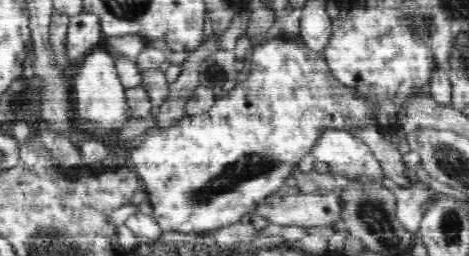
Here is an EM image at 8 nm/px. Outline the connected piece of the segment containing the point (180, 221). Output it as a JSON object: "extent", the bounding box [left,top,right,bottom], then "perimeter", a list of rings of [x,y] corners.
{"extent":[128,36,381,233],"perimeter":[[[280,36],[280,37],[278,37],[278,38],[274,38],[274,39],[271,39],[271,41],[267,41],[267,42],[266,42],[266,43],[263,43],[263,44],[258,44],[258,45],[256,45],[256,46],[253,46],[253,47],[252,47],[252,48],[253,48],[253,54],[252,54],[252,55],[251,55],[251,56],[250,56],[250,57],[251,57],[251,58],[250,58],[250,59],[249,59],[249,61],[250,61],[250,71],[249,71],[249,75],[248,75],[248,77],[247,77],[247,79],[245,79],[245,81],[242,81],[242,82],[241,82],[241,83],[237,83],[237,84],[236,84],[236,85],[231,85],[231,86],[230,86],[230,87],[229,87],[229,88],[228,88],[228,89],[227,89],[227,91],[226,91],[226,93],[225,93],[225,94],[224,94],[224,95],[223,95],[223,96],[221,96],[221,98],[220,98],[220,99],[216,99],[216,100],[215,100],[215,102],[214,102],[214,105],[213,105],[213,106],[212,106],[212,107],[211,107],[211,108],[210,108],[210,109],[209,109],[209,111],[207,111],[207,112],[205,112],[205,113],[201,113],[201,115],[191,115],[191,116],[188,116],[188,115],[185,115],[185,116],[183,116],[183,117],[182,117],[182,118],[181,118],[181,119],[180,119],[180,120],[179,120],[179,121],[178,121],[178,123],[177,123],[177,124],[175,124],[175,125],[172,125],[172,126],[171,126],[171,127],[168,127],[168,128],[167,128],[167,129],[158,129],[158,128],[155,128],[155,127],[154,127],[154,128],[153,128],[153,127],[151,127],[151,128],[149,128],[149,129],[148,129],[148,130],[147,130],[147,131],[145,131],[145,133],[142,133],[142,134],[141,134],[141,138],[143,138],[143,143],[139,143],[139,145],[137,145],[137,147],[135,147],[135,148],[132,148],[132,149],[131,149],[131,153],[130,153],[130,155],[131,155],[131,157],[130,157],[130,159],[129,159],[129,161],[128,161],[128,164],[132,164],[132,165],[133,165],[133,166],[134,166],[134,167],[135,167],[135,169],[136,169],[136,172],[137,172],[137,173],[138,173],[138,177],[139,177],[139,178],[140,178],[140,179],[142,179],[142,180],[143,180],[143,185],[144,185],[144,187],[145,187],[145,188],[146,188],[146,193],[147,193],[147,195],[148,195],[148,198],[147,198],[147,200],[148,200],[148,201],[149,201],[149,203],[150,203],[150,204],[151,204],[151,207],[152,207],[152,208],[153,208],[153,216],[155,216],[155,221],[157,221],[157,224],[159,224],[159,226],[161,226],[161,233],[164,233],[164,232],[165,232],[165,231],[179,231],[179,232],[181,232],[181,233],[193,233],[193,232],[195,232],[195,233],[202,233],[202,232],[205,232],[205,233],[207,233],[207,232],[209,232],[209,231],[215,231],[215,232],[216,232],[216,233],[217,233],[217,232],[218,232],[218,231],[219,231],[219,230],[221,230],[221,229],[224,229],[224,228],[226,228],[226,227],[227,227],[227,226],[228,226],[228,225],[231,225],[231,224],[233,224],[233,223],[237,223],[237,222],[239,222],[239,221],[240,221],[240,220],[242,220],[242,219],[244,219],[244,220],[245,220],[245,219],[246,219],[246,218],[247,218],[247,216],[248,216],[248,214],[249,214],[249,213],[251,213],[251,211],[253,211],[253,209],[255,209],[255,207],[259,207],[259,205],[261,205],[261,203],[263,203],[263,199],[267,199],[267,198],[269,198],[269,195],[272,195],[272,194],[273,194],[273,193],[275,193],[275,192],[277,192],[277,191],[279,191],[279,189],[280,189],[280,187],[282,187],[282,186],[283,186],[283,185],[284,185],[284,183],[285,183],[285,181],[286,181],[286,179],[287,179],[287,178],[288,178],[288,177],[289,177],[289,175],[291,175],[291,173],[293,173],[293,171],[295,171],[295,169],[298,169],[298,167],[297,167],[297,163],[299,163],[299,161],[301,161],[301,159],[303,159],[303,157],[305,157],[305,155],[309,155],[309,153],[311,153],[311,151],[312,151],[312,149],[313,149],[313,147],[315,147],[315,143],[317,143],[317,139],[319,139],[319,135],[321,135],[321,133],[323,133],[323,131],[325,131],[325,129],[340,129],[340,130],[341,130],[341,131],[349,131],[349,132],[351,132],[351,133],[352,133],[352,134],[353,134],[353,133],[355,133],[355,127],[367,127],[367,126],[369,126],[369,125],[373,125],[373,126],[375,126],[375,125],[377,125],[377,126],[378,126],[378,127],[380,127],[380,128],[381,128],[381,126],[379,126],[379,125],[378,125],[378,124],[377,124],[377,123],[376,123],[376,117],[375,117],[375,112],[373,112],[373,109],[375,109],[375,104],[373,104],[373,100],[371,100],[371,99],[369,99],[369,98],[359,98],[359,94],[357,94],[357,90],[353,90],[353,88],[349,88],[349,87],[347,87],[347,86],[345,86],[345,85],[343,85],[343,84],[341,84],[341,82],[339,82],[339,81],[337,81],[337,78],[335,78],[335,77],[333,77],[333,72],[331,72],[331,70],[329,70],[329,66],[328,66],[328,63],[327,63],[327,60],[325,60],[325,54],[324,54],[324,53],[316,53],[316,52],[315,52],[315,51],[312,51],[312,50],[311,50],[311,49],[310,49],[310,48],[309,48],[309,47],[308,47],[308,46],[307,46],[307,45],[306,45],[306,44],[305,44],[305,43],[304,43],[304,41],[303,41],[303,40],[302,40],[302,39],[301,39],[301,38],[300,38],[300,36],[299,36],[299,37],[297,37],[297,41],[292,41],[292,40],[290,40],[290,39],[285,39],[285,38],[284,38],[284,37],[282,37],[282,36]]]}

